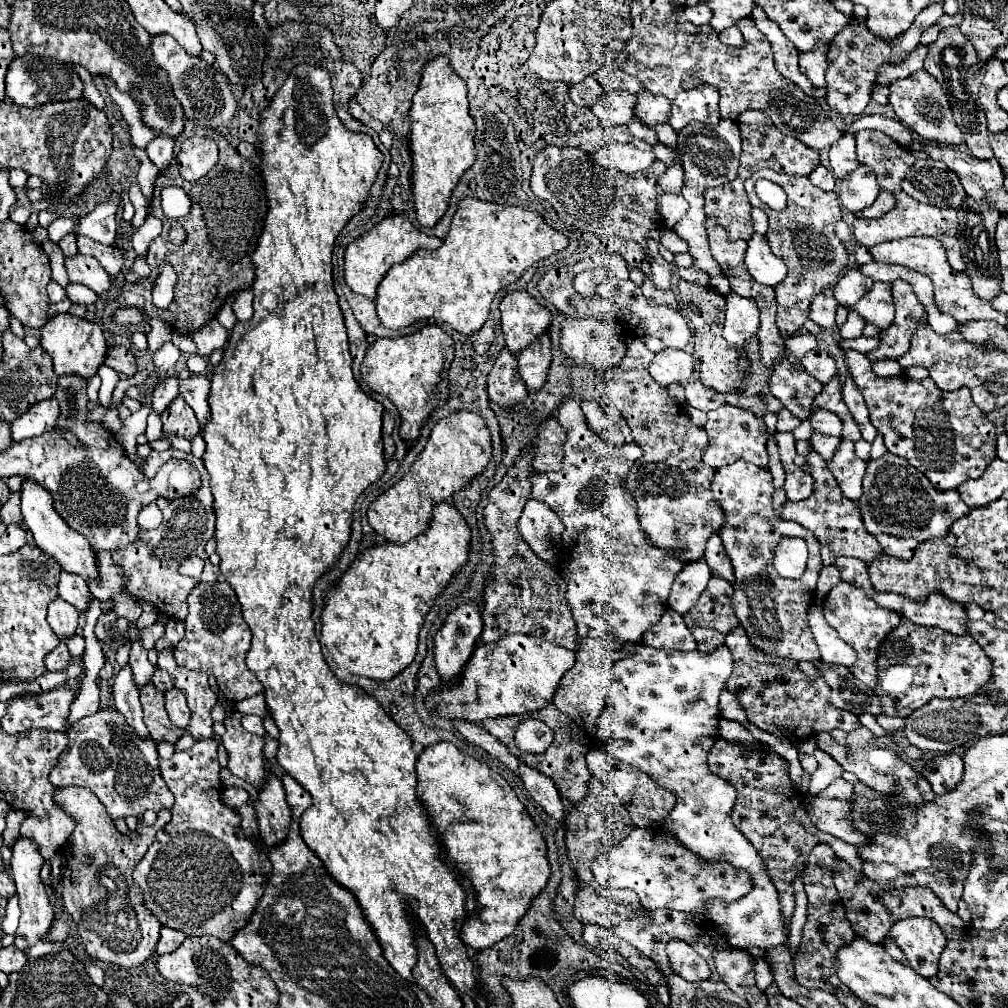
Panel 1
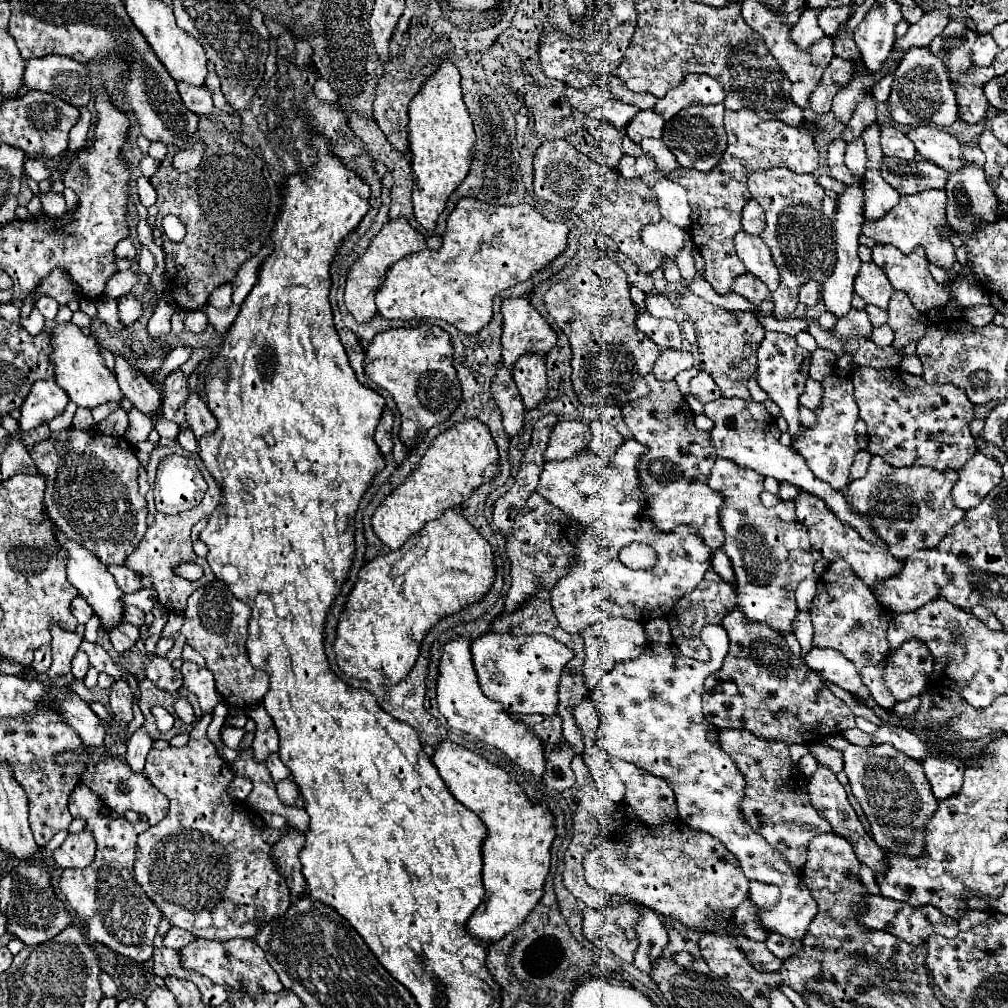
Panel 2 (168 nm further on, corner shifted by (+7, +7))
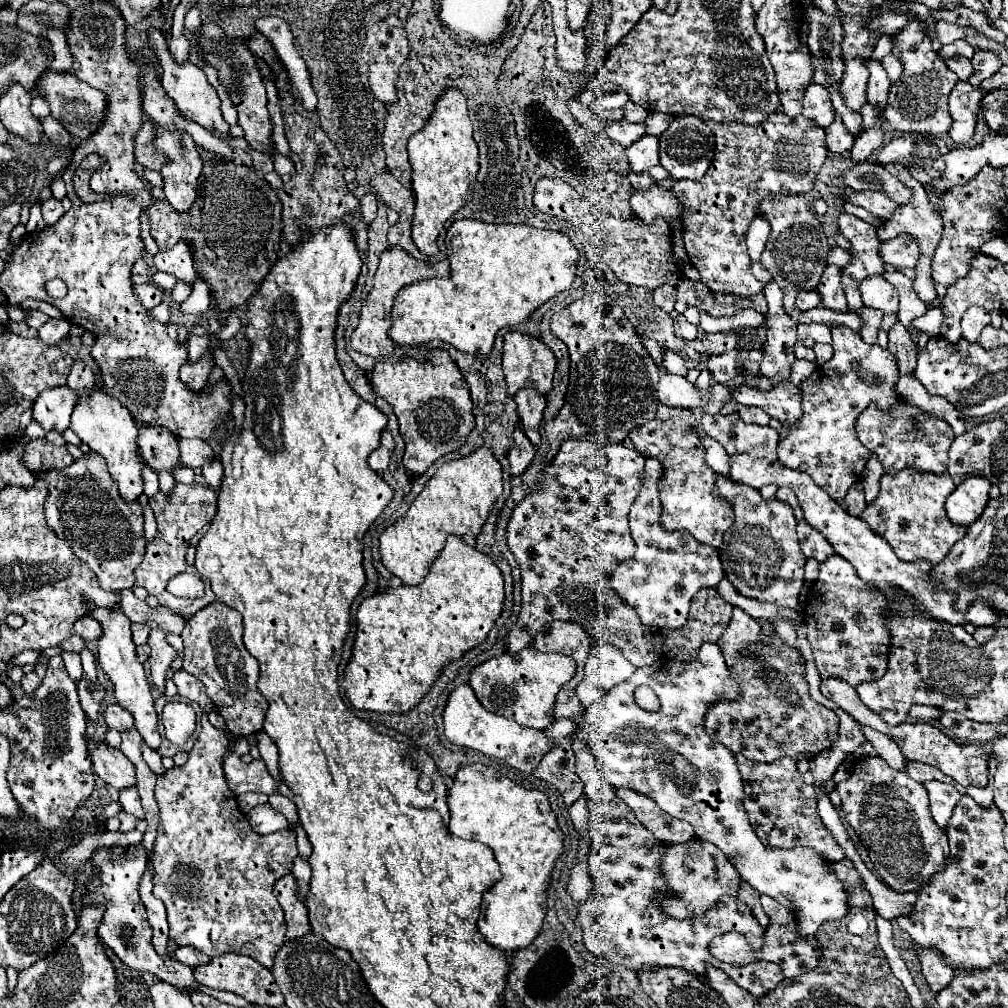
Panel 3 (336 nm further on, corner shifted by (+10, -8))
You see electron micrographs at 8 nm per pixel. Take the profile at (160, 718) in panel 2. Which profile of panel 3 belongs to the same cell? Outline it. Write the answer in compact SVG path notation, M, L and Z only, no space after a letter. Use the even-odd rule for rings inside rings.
M87 608L87 616L93 616L95 620L99 620L103 634L97 640L97 658L99 658L99 666L103 668L103 672L109 676L109 680L115 686L115 698L117 702L129 710L135 718L135 728L139 730L141 738L147 742L147 746L157 748L161 744L161 734L159 734L159 724L157 724L157 712L153 706L153 698L151 698L151 684L147 682L143 664L137 662L135 656L135 644L131 640L131 620L119 610L119 608Z

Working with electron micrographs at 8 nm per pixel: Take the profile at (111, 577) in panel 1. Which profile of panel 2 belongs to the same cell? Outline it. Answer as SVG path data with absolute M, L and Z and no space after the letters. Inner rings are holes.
M110 565L110 573L114 575L114 579L118 581L118 587L124 593L136 593L142 589L142 581L132 569L128 569L124 565Z

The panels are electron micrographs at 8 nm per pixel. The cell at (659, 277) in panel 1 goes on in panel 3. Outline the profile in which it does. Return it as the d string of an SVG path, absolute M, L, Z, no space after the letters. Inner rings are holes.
M659 286L653 292L653 302L665 312L673 312L675 306L675 288L673 286Z

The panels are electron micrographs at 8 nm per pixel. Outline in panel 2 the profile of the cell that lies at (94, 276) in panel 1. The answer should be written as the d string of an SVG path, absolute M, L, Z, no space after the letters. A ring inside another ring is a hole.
M120 271L116 273L110 281L108 281L108 287L106 287L106 297L108 299L116 299L120 295L126 295L132 291L132 287L138 283L138 273L134 271Z

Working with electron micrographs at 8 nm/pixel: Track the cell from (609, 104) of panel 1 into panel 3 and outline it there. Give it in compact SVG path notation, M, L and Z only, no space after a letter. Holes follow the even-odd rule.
M619 120L619 122L613 122L611 126L607 126L605 128L605 134L611 138L611 140L615 140L615 142L619 142L621 146L629 146L629 144L633 144L635 140L639 140L639 136L643 136L645 134L645 126L643 124L631 124L631 122L627 122L627 120Z

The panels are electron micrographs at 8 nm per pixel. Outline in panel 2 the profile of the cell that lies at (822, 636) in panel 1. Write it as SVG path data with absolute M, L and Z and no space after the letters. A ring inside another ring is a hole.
M812 573L810 577L806 577L804 581L798 583L798 589L796 589L798 609L800 609L800 611L808 611L810 601L814 599L814 595L816 595L816 575Z

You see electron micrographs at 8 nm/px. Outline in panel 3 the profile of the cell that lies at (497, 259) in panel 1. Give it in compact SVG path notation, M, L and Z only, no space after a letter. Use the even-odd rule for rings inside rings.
M455 220L445 238L447 258L451 262L447 278L425 278L407 288L401 288L395 296L391 310L389 338L397 344L423 344L431 340L443 340L457 350L471 354L487 354L493 348L495 334L509 324L519 324L529 314L555 294L571 288L577 268L577 248L569 238L555 230L539 230L527 224L485 224L479 220Z

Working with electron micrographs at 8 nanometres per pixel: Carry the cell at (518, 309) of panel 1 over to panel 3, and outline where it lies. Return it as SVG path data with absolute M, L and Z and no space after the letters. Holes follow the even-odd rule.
M507 332L503 338L503 372L507 380L507 394L513 396L523 386L547 394L555 372L553 352L531 334Z

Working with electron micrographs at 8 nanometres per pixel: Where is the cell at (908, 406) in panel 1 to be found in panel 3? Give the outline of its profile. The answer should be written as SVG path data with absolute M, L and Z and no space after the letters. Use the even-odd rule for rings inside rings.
M899 398L897 406L891 410L881 410L877 404L869 404L857 418L857 436L859 440L879 458L885 468L885 474L895 476L897 472L911 468L919 474L937 474L947 472L947 450L955 440L955 434L947 420L937 418L925 412L919 406L909 404Z

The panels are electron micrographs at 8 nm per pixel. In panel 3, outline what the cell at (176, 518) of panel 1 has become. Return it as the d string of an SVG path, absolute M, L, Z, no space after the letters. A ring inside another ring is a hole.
M199 482L193 484L175 484L175 490L171 497L166 496L163 492L157 492L155 496L149 498L151 508L155 510L155 518L157 518L157 530L159 534L147 542L147 552L145 552L145 560L135 568L135 586L143 586L151 596L159 598L159 604L169 608L171 612L183 616L185 620L189 620L197 610L205 608L207 604L215 602L215 594L211 592L211 584L207 578L201 578L205 582L205 596L197 598L197 600L189 600L189 598L177 598L173 594L167 592L165 584L171 576L187 572L189 566L185 562L185 552L189 548L189 540L205 526L213 520L215 512L217 512L217 492L209 486L203 486Z

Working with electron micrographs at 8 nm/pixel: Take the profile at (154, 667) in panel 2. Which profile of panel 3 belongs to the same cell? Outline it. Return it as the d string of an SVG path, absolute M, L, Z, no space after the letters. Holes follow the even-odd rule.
M151 630L147 644L151 646L151 658L149 658L149 674L151 674L151 684L157 692L165 692L165 674L171 662L177 656L177 650L171 648L165 642L165 632L161 630Z

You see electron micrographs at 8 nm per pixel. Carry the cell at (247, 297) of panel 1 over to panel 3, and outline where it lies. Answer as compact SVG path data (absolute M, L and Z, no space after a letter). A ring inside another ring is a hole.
M195 280L193 282L193 292L187 300L183 300L177 308L181 314L211 314L211 300L209 300L209 288L207 284L203 284L203 280Z

